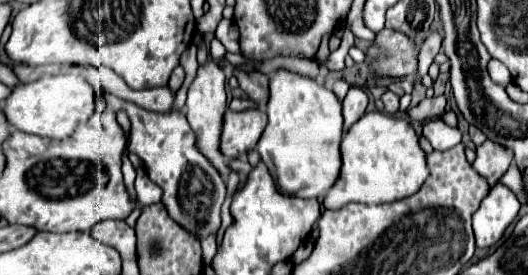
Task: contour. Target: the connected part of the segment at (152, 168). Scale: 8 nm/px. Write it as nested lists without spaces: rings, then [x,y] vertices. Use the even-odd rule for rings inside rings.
[[[95,87],[95,89],[99,95],[103,95],[109,111],[117,113],[123,109],[131,119],[129,151],[139,155],[149,179],[163,189],[161,201],[169,217],[175,223],[179,223],[183,229],[189,229],[189,233],[193,233],[201,241],[217,233],[221,227],[221,205],[227,195],[227,185],[221,173],[211,165],[211,161],[207,161],[207,157],[199,153],[195,133],[189,127],[185,115],[179,111],[151,113],[131,101],[123,101],[107,93],[103,87]]]

